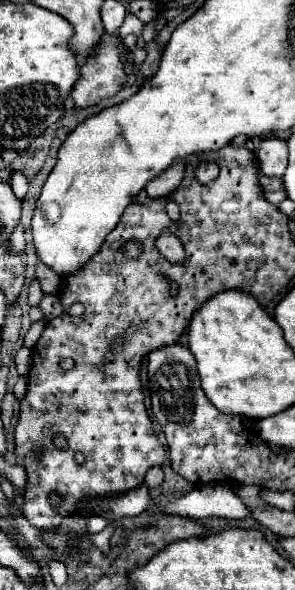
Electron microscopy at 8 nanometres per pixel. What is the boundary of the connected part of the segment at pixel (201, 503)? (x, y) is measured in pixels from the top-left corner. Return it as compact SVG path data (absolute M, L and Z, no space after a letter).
M222 484L212 486L196 486L186 496L168 502L162 506L162 512L174 516L188 516L188 518L228 518L240 520L250 516L250 510L244 506L240 496Z

